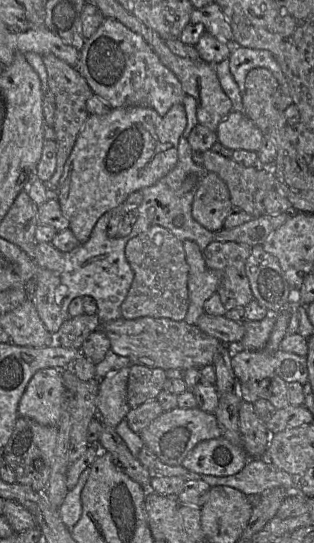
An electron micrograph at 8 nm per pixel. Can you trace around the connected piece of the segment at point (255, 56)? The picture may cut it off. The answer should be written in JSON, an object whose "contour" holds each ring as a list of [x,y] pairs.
{"contour":[[[234,46],[227,60],[230,72],[238,85],[241,96],[245,91],[245,78],[248,72],[254,68],[265,68],[273,74],[279,84],[279,110],[284,111],[293,103],[287,80],[271,52]]]}

